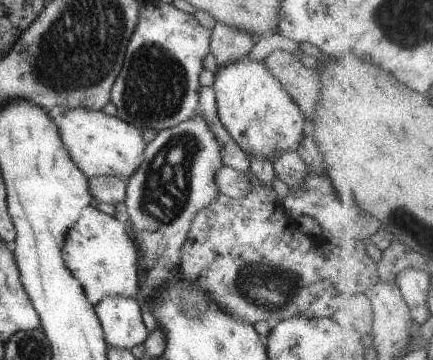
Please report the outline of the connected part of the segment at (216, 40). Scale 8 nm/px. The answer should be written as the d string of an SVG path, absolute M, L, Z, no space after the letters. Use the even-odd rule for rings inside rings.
M216 22L211 30L210 52L215 56L219 69L235 63L241 58L247 56L251 49L253 49L253 45L255 45L259 40L260 37L257 34L252 34L251 32Z

